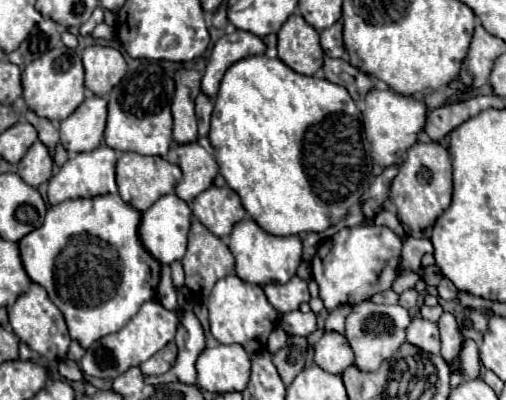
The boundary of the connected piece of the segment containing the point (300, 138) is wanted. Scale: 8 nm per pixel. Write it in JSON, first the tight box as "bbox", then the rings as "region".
{"bbox":[210,55,372,235],"region":[[[254,55],[254,57],[246,57],[238,63],[234,63],[222,83],[220,83],[220,91],[216,95],[216,103],[214,103],[214,111],[212,111],[212,127],[210,127],[210,143],[214,147],[214,155],[216,161],[220,165],[220,173],[226,179],[228,187],[232,187],[240,199],[244,209],[248,211],[248,215],[270,235],[296,235],[296,233],[322,233],[328,227],[336,225],[340,219],[344,219],[348,215],[348,211],[358,205],[362,193],[370,187],[370,171],[372,171],[372,159],[368,157],[364,143],[362,143],[362,129],[360,129],[360,111],[356,107],[356,103],[352,101],[352,97],[348,95],[348,91],[340,85],[334,85],[326,79],[316,79],[316,77],[306,77],[300,75],[296,71],[292,71],[288,65],[284,65],[280,59],[270,59],[266,55]]]}

